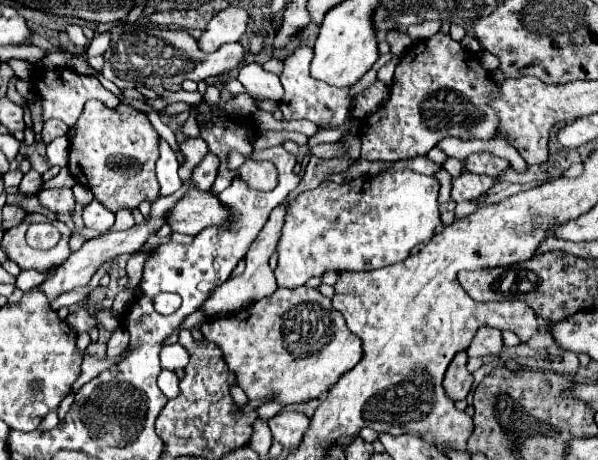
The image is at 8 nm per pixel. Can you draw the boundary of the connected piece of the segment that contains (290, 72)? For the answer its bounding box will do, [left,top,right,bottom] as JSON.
[280,45,348,125]

